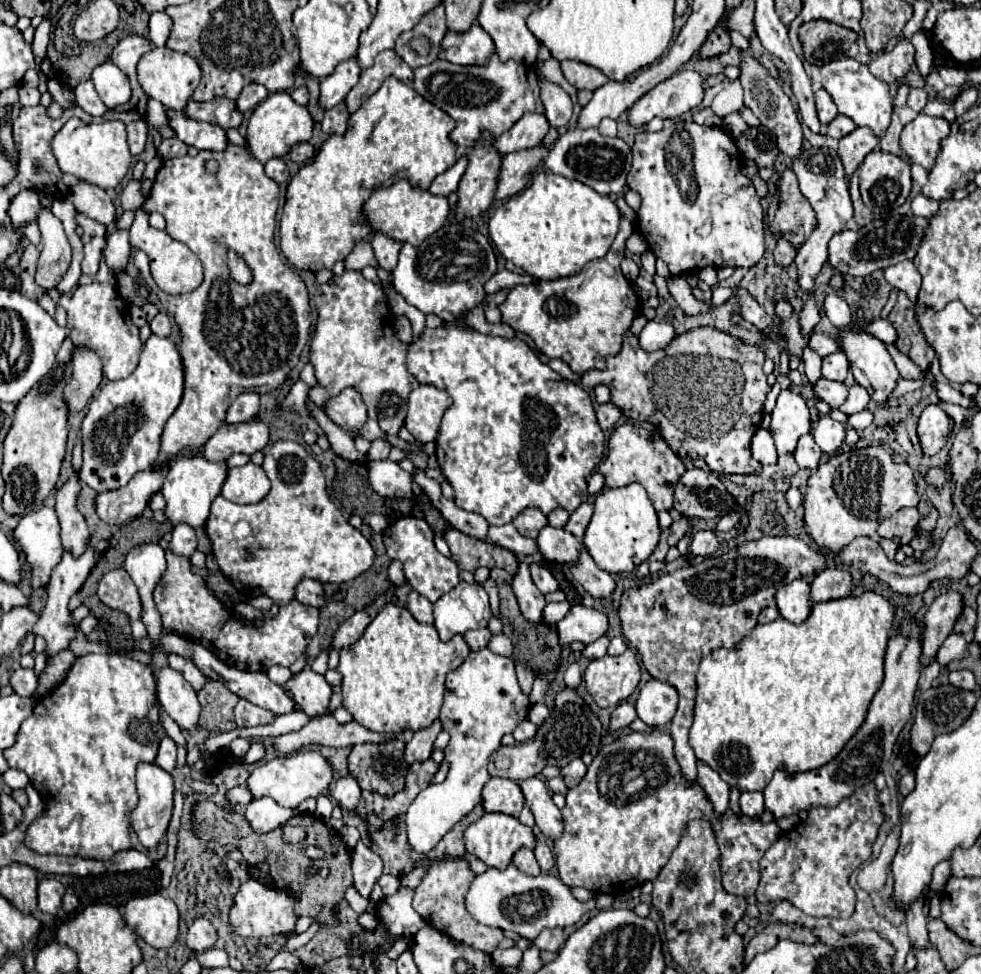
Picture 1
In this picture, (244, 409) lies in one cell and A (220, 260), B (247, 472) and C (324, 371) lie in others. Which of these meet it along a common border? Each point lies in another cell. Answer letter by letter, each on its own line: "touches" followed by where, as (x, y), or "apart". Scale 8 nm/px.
A: touches (235, 398)
B: apart
C: apart

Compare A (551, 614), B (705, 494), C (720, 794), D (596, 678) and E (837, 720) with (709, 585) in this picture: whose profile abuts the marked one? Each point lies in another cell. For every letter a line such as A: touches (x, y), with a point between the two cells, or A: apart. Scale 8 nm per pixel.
A: apart
B: apart
C: touches (696, 769)
D: touches (636, 652)
E: touches (696, 686)

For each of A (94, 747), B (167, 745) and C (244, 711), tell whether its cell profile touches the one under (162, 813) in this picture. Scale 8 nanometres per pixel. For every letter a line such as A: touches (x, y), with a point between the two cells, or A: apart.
A: touches (136, 790)
B: touches (161, 767)
C: apart

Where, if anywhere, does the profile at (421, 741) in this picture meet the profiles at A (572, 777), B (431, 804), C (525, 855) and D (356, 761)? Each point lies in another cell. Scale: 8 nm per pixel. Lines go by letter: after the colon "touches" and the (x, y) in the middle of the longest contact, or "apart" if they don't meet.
A: apart
B: touches (440, 723)
C: apart
D: touches (403, 753)

